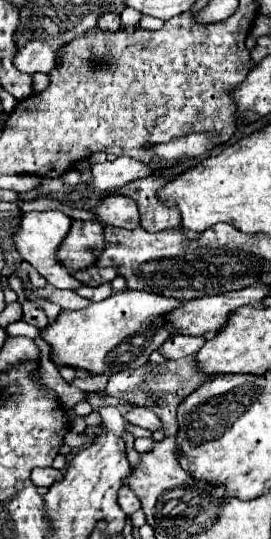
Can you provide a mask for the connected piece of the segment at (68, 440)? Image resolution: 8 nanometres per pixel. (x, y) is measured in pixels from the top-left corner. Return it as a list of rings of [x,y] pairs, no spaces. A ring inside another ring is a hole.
[[[68,430],[68,434],[64,436],[64,444],[68,444],[70,448],[78,448],[78,446],[90,444],[94,442],[94,440],[96,440],[96,436],[90,438],[84,436],[84,434],[76,434],[76,432],[72,432],[72,430]]]

